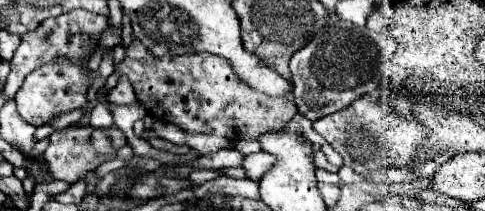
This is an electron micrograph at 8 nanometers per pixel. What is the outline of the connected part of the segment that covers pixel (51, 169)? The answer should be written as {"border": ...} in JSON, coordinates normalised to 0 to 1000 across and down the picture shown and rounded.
{"border":[[[186,592],[181,602],[144,602],[144,611],[132,611],[132,621],[111,621],[103,640],[99,697],[82,735],[82,773],[91,782],[91,810],[115,858],[136,858],[140,877],[153,877],[157,858],[173,848],[186,810],[194,810],[202,782],[219,773],[227,744],[202,725],[186,678],[190,621],[194,621],[194,602],[186,602]]]}

